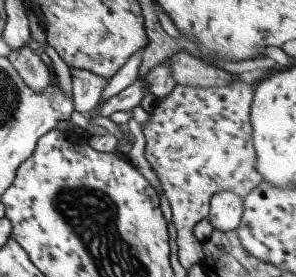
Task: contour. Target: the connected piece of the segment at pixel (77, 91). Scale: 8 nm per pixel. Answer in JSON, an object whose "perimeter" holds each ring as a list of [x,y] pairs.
{"perimeter":[[[70,67],[69,72],[73,110],[81,114],[91,111],[99,103],[102,90],[107,86],[108,79],[75,67]]]}

